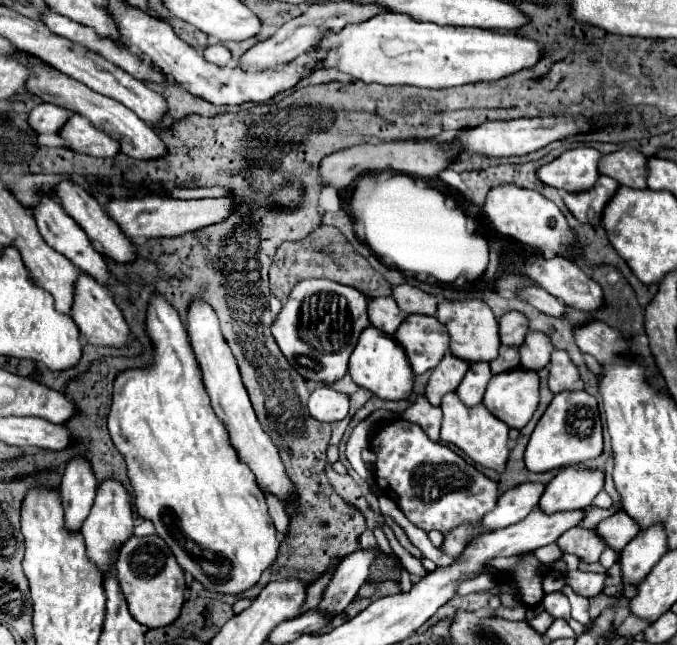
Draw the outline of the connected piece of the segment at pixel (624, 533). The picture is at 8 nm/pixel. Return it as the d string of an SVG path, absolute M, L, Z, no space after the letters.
M620 509L612 517L600 521L598 527L596 527L596 533L600 537L604 537L610 547L622 551L624 545L638 533L640 525L636 525L636 523L638 521L632 521L632 517L628 517L628 513L624 513Z

